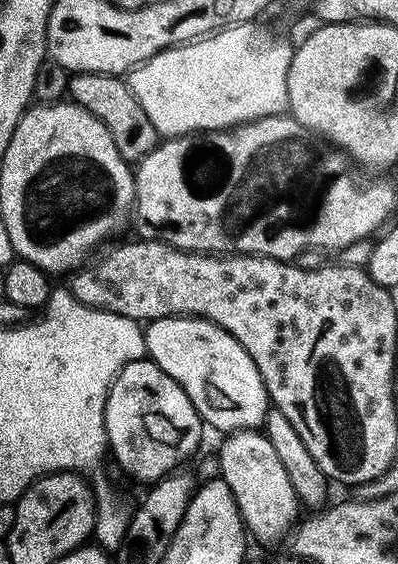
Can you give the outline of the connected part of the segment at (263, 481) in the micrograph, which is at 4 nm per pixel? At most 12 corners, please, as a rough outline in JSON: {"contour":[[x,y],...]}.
{"contour":[[236,431],[218,451],[247,532],[289,536],[300,504],[272,441]]}

